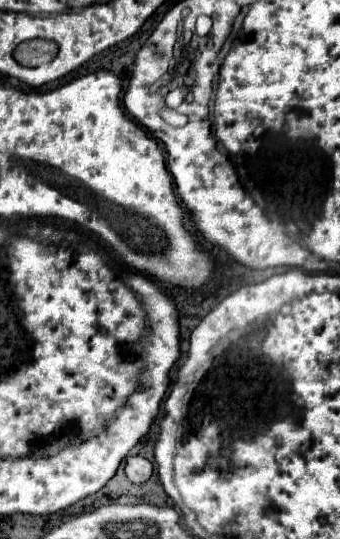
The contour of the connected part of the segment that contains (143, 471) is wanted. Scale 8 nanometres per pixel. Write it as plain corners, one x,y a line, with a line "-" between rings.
133,456
133,458
127,458
127,466
125,466
125,474
131,482
135,484
143,484
151,478
153,474
153,466
147,458
141,458
141,456

